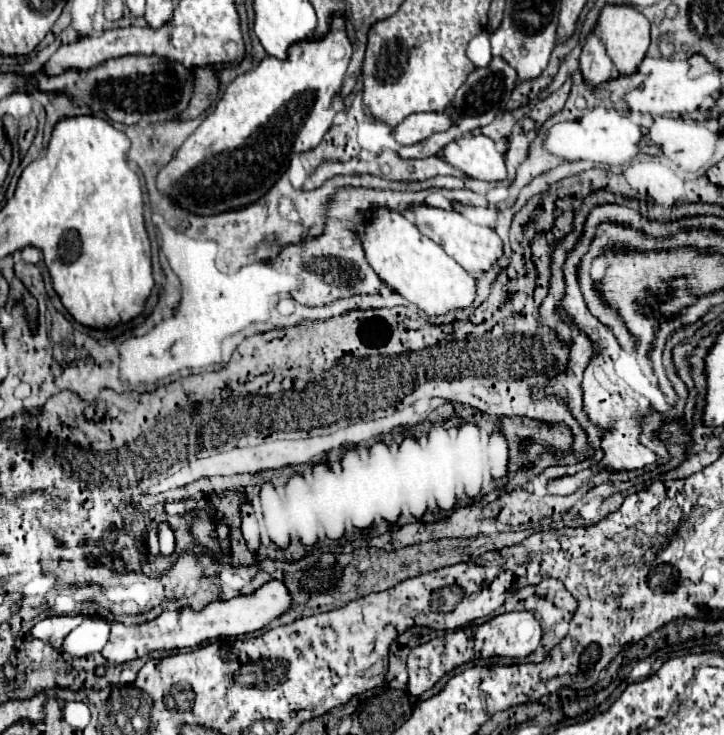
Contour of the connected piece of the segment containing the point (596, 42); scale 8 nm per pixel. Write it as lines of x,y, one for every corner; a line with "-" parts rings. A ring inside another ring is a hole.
593,32
587,38
587,44
583,46
581,74
583,74
585,82
589,82
591,86
599,86
603,82
609,82
609,80
617,78
617,70
615,70
613,62
609,60
609,56
605,52
605,46
603,46
601,38
597,36
597,32

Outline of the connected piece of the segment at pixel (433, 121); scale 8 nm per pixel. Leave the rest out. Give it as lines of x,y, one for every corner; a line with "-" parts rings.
421,112
421,114
411,114
405,118
395,130
393,136
399,144
411,146
427,140
435,132
445,132
453,126
453,118
449,114
437,114
437,112

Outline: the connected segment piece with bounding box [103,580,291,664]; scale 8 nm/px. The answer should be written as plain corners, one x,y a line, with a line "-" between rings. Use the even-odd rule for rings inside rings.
279,580
267,582
261,586
253,596
237,596
229,602
211,602
205,610
193,612
189,608
179,612
163,612
159,618
139,624
139,626
125,626
125,624
111,624
111,638
103,648
103,656
109,662
125,664
135,658
151,656
153,652
167,652
167,650
181,650
201,644
203,640
219,638
219,636
241,636
249,632
261,630
273,618
285,614
291,608
291,594
287,586

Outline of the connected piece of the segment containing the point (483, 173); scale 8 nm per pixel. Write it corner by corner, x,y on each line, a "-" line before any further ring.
463,136
445,146
443,160
469,178
497,182
507,178
505,158
487,136

